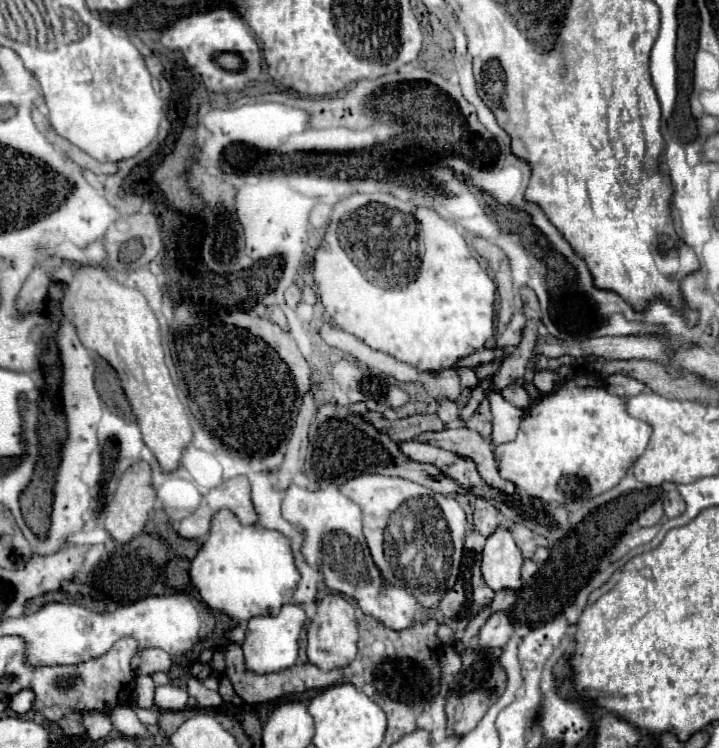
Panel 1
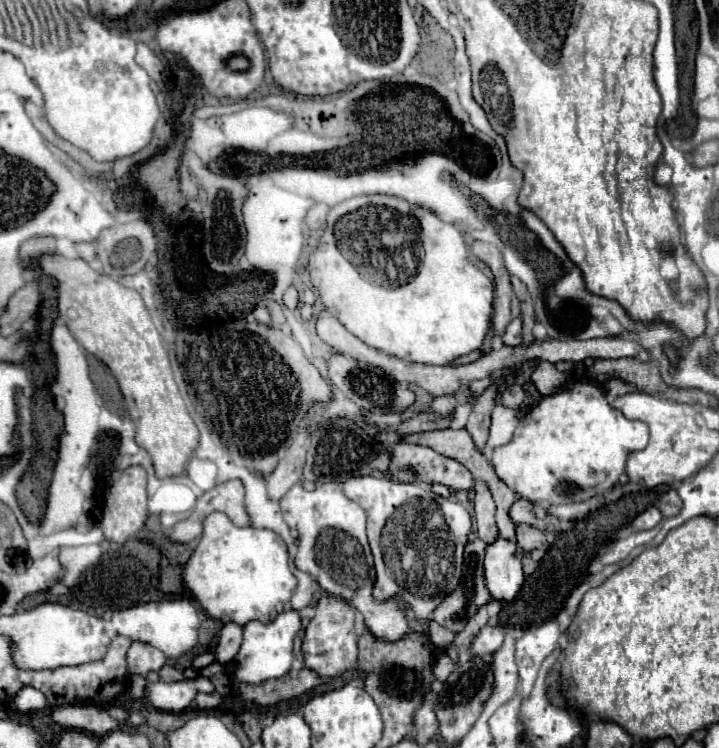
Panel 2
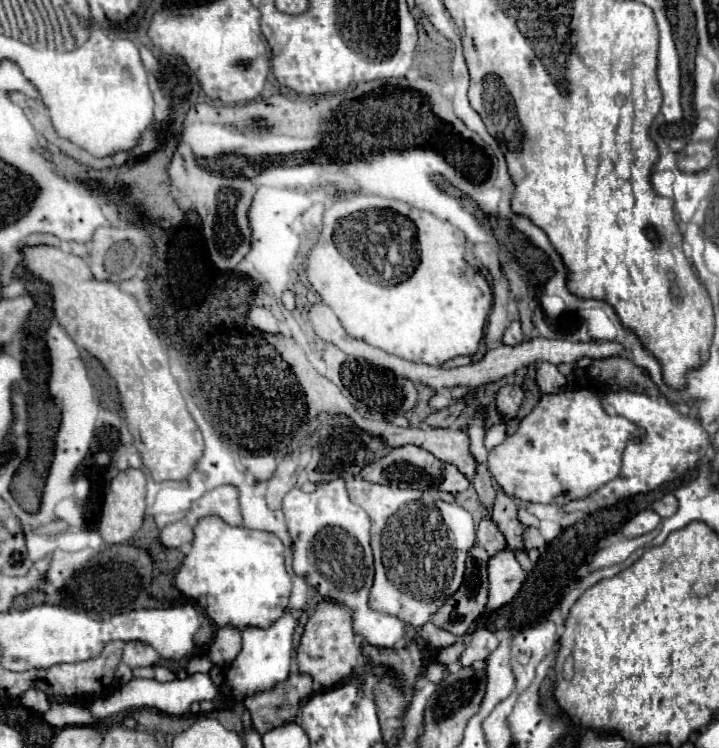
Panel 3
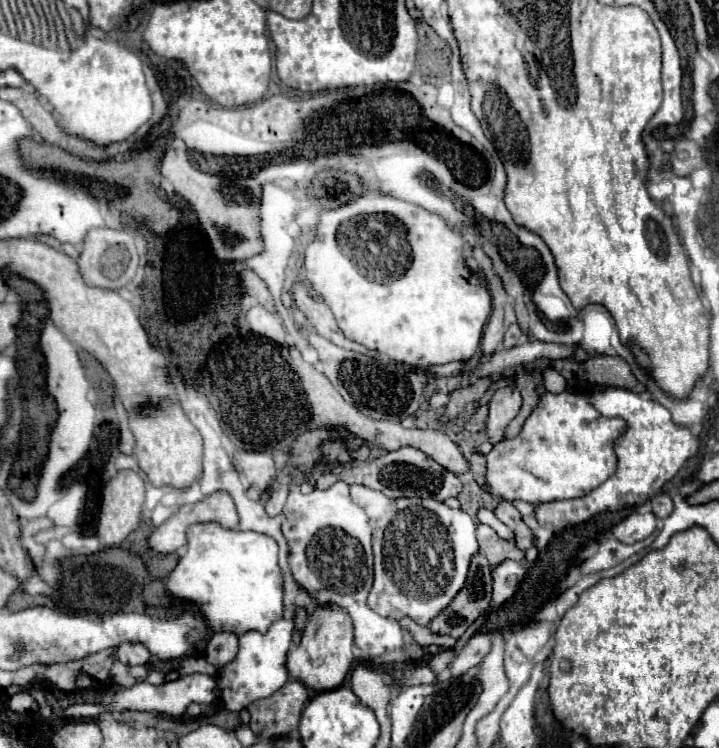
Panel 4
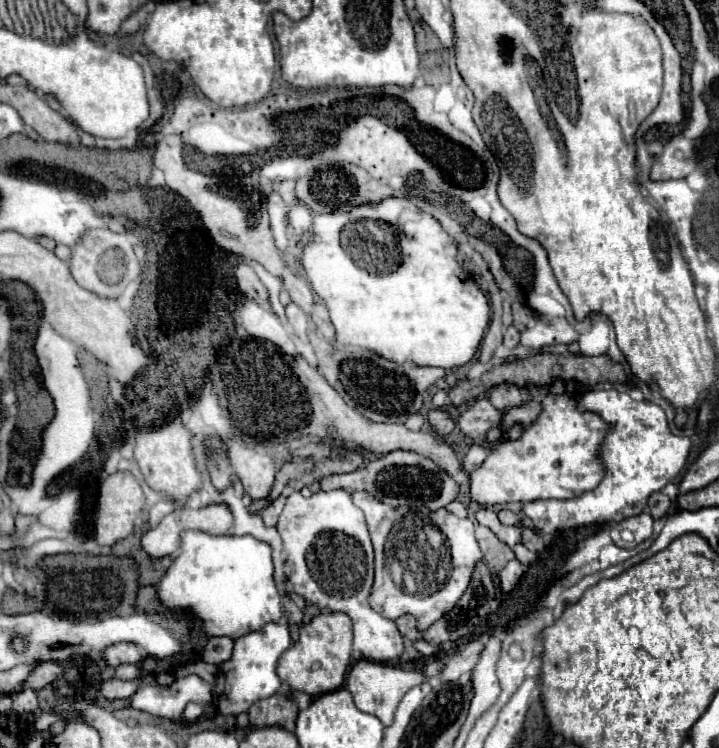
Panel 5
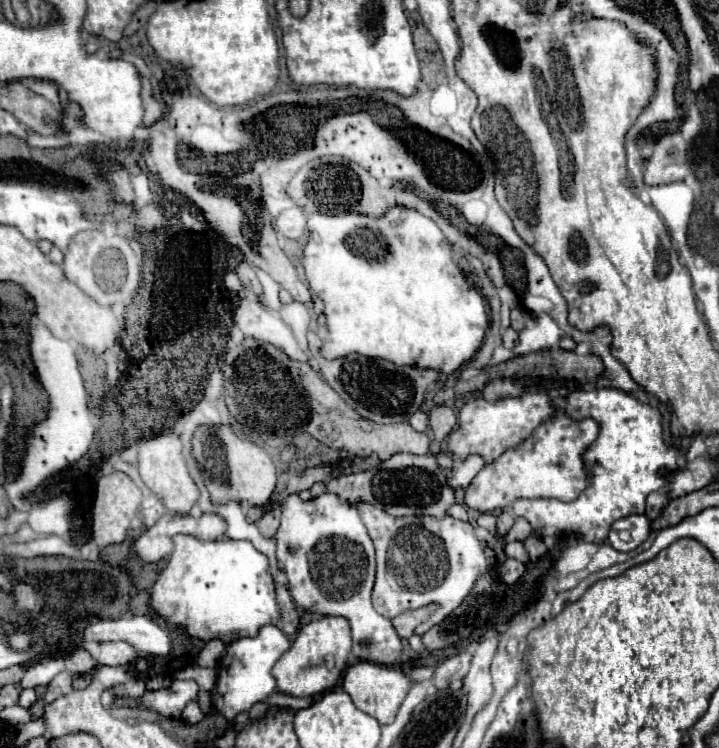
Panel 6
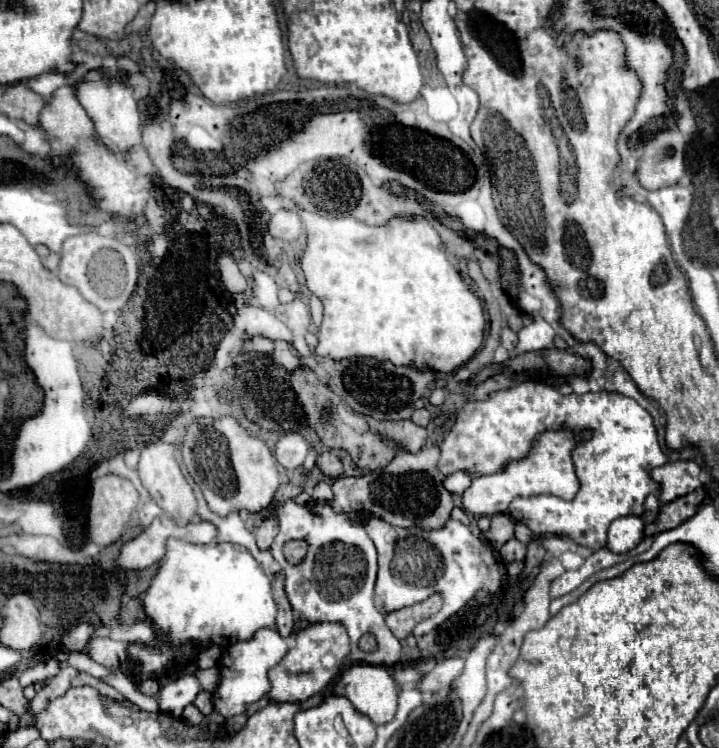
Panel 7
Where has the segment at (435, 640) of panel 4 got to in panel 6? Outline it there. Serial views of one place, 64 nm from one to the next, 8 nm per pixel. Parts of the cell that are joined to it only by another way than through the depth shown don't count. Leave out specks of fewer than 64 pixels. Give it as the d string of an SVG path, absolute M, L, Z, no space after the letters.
M424 606L424 608L418 608L418 610L408 610L408 612L402 612L400 616L392 618L392 624L398 632L400 638L410 638L414 634L414 628L424 622L430 614L434 612L434 606Z

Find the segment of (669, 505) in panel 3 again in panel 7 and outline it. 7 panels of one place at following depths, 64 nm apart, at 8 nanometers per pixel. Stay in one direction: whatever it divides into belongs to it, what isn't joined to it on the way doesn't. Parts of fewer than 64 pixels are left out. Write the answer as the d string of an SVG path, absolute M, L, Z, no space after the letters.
M650 494L650 496L646 498L646 502L644 502L644 512L646 512L646 516L652 516L652 518L656 520L656 516L658 516L658 512L660 512L660 500L658 500L656 494Z

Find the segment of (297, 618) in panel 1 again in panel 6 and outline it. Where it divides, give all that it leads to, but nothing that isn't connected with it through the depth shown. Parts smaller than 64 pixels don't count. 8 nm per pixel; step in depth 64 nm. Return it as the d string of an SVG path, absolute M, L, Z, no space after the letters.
M274 624L262 626L252 638L240 638L228 646L226 658L218 664L218 682L212 694L214 708L232 720L236 714L250 710L254 702L266 700L276 690L276 680L272 676L272 666L290 648L288 636Z

